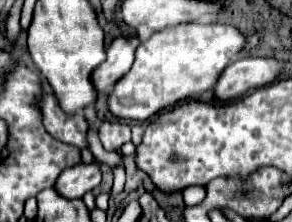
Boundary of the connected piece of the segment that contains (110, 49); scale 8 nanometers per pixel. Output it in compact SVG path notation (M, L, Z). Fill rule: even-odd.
M115 38L107 46L107 60L93 72L91 80L99 92L109 92L113 90L115 82L131 68L135 60L135 48L139 46L139 38Z

